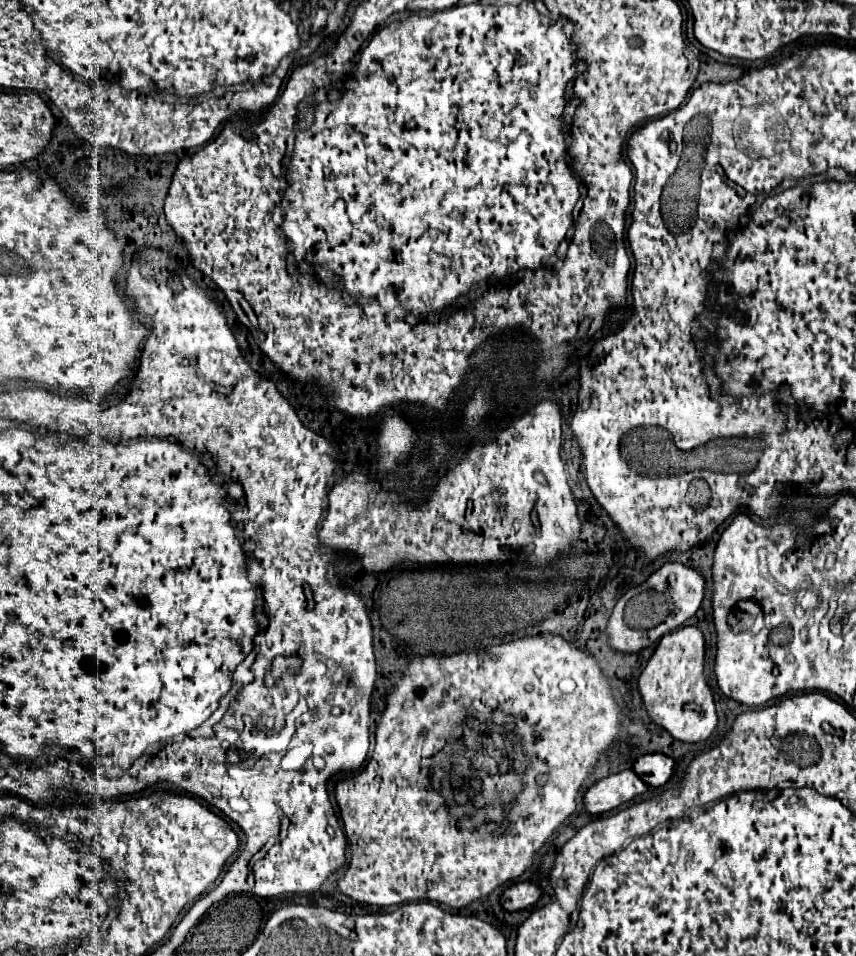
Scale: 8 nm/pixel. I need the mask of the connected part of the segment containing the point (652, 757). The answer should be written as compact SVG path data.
M645 754L635 762L633 770L639 774L643 782L651 784L653 788L659 788L673 778L675 766L677 762L665 754Z

